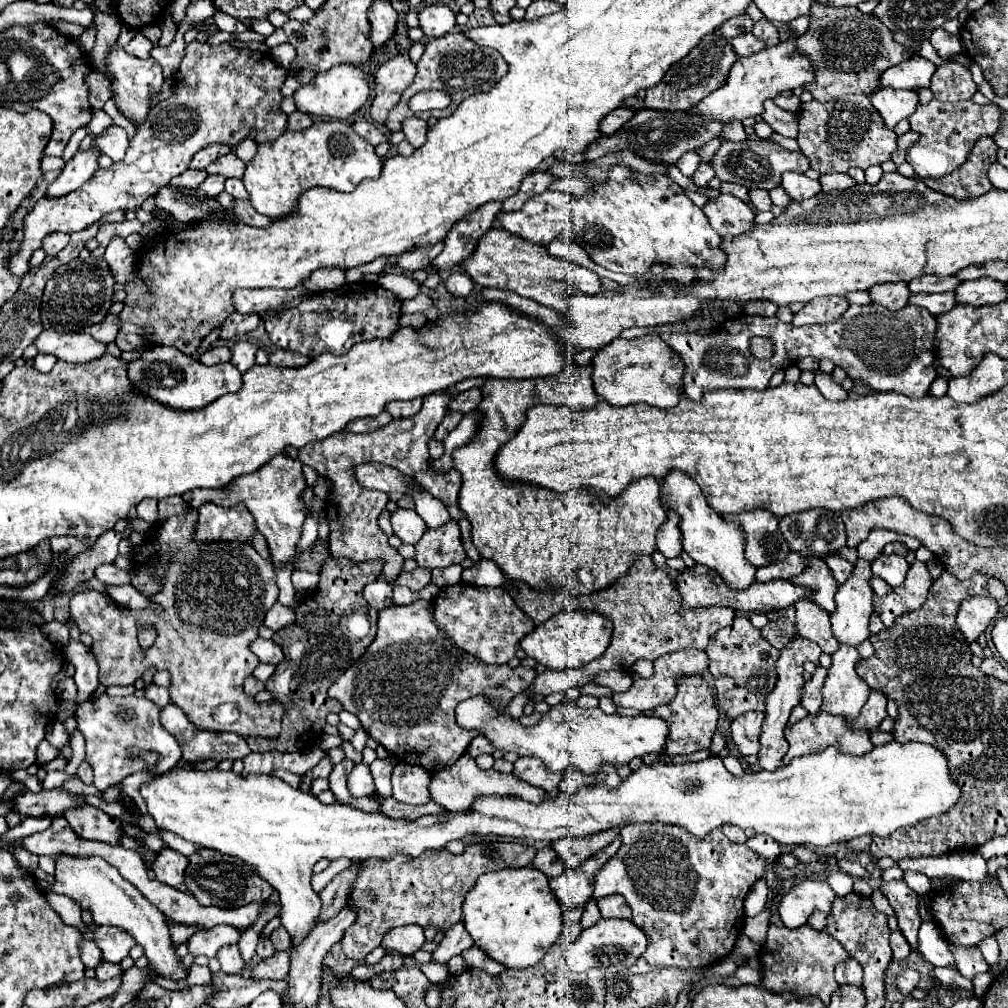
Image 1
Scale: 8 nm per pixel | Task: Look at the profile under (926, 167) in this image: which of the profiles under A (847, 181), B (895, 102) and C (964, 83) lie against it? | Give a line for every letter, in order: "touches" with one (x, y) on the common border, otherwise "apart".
A: apart
B: touches (914, 110)
C: touches (942, 101)

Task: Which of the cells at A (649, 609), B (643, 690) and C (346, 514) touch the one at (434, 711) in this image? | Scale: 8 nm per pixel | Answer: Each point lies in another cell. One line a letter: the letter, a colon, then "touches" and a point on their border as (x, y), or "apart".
A: touches (522, 692)
B: apart
C: touches (405, 604)

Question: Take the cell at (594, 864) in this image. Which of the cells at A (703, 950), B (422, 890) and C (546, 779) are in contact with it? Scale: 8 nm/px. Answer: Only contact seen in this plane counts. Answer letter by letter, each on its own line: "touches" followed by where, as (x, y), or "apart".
A: touches (604, 863)
B: apart
C: apart

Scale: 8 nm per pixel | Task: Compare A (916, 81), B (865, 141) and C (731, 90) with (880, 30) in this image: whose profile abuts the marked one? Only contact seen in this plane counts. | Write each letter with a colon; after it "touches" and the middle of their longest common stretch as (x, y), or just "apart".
A: touches (888, 68)
B: touches (840, 97)
C: touches (810, 58)

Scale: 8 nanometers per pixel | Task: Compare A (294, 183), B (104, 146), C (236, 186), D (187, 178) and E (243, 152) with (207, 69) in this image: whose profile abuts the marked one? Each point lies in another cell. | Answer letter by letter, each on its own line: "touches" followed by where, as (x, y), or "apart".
A: touches (271, 140)
B: touches (124, 155)
C: apart
D: touches (179, 174)
E: touches (244, 137)

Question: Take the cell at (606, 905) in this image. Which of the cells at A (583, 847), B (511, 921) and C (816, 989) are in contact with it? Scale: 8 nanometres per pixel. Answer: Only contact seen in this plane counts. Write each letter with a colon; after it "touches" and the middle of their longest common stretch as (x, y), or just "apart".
A: apart
B: apart
C: apart

